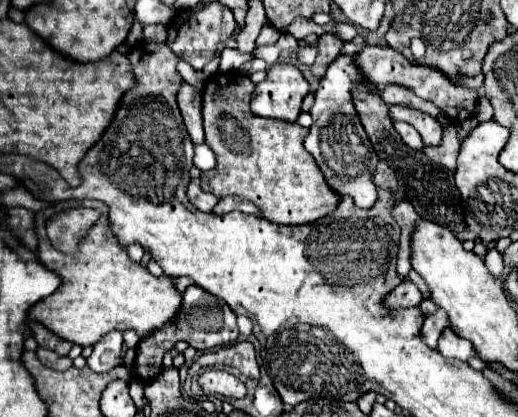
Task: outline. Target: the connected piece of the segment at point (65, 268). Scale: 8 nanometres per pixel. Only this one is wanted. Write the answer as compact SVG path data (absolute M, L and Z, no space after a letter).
M104 212L88 232L78 254L62 254L54 250L44 234L44 226L38 228L38 238L38 258L46 268L60 274L64 282L52 296L40 300L30 310L30 316L46 328L52 328L60 338L78 346L94 346L112 330L134 330L138 338L144 338L168 326L168 322L180 312L182 294L176 292L174 278L152 276L148 268L134 262L126 248L116 242L116 236L108 226L108 212Z

